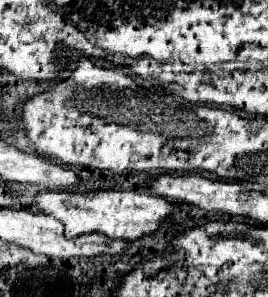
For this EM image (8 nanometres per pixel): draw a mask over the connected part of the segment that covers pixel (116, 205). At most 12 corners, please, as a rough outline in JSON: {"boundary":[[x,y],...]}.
{"boundary":[[41,191],[37,211],[67,237],[151,235],[173,211],[133,191]]}

